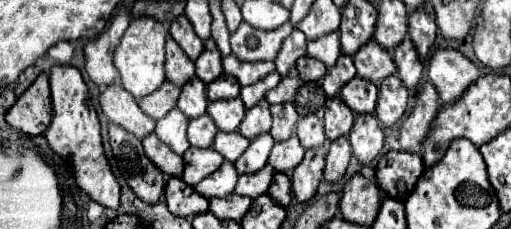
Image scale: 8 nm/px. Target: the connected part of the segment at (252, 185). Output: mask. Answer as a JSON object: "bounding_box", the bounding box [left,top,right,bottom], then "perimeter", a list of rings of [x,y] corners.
{"bounding_box":[235,164,273,198],"perimeter":[[[267,164],[261,172],[257,174],[243,174],[239,176],[239,182],[237,182],[237,188],[235,188],[235,194],[239,196],[249,196],[249,198],[259,198],[261,194],[267,192],[269,184],[271,184],[271,178],[273,178],[273,168],[271,164]]]}

